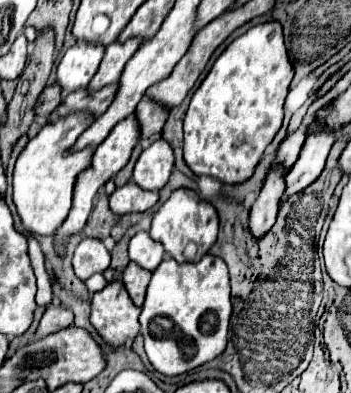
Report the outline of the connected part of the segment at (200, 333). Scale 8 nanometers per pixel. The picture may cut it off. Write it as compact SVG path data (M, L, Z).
M205 255L199 263L183 265L173 259L161 261L151 275L139 317L149 363L157 373L177 377L213 361L225 351L229 319L229 271L223 259Z

